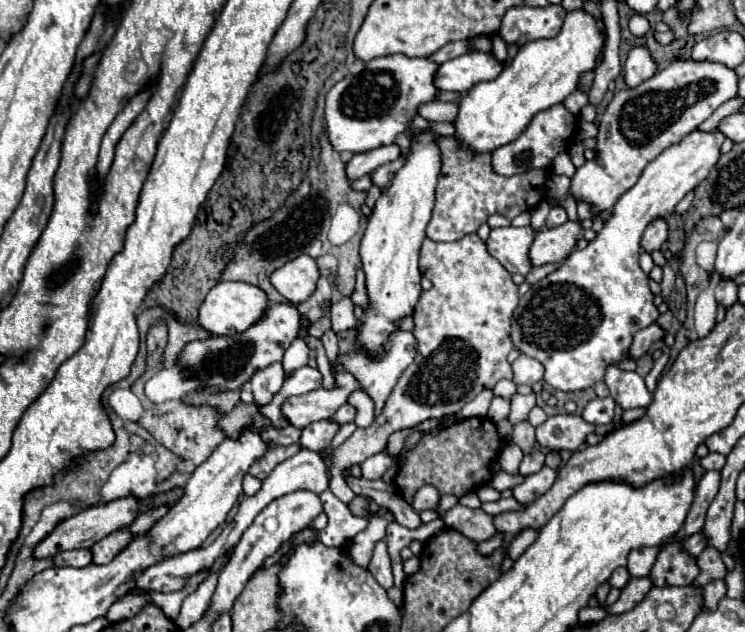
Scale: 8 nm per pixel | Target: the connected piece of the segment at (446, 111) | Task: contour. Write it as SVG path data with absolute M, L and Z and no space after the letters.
M434 100L432 104L424 104L424 108L420 108L420 116L426 118L428 122L434 122L434 120L454 122L458 116L458 104Z

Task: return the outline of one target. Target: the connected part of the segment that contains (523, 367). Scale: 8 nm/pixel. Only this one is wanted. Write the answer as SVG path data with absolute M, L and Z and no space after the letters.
M520 354L512 362L512 370L514 370L516 384L530 384L532 386L534 382L540 382L544 376L544 366L536 358L530 358L526 354Z

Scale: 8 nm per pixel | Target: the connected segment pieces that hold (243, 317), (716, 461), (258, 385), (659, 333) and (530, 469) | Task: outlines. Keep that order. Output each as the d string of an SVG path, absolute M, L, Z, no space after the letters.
M218 282L208 292L204 304L200 306L198 322L210 334L234 336L234 334L242 334L244 330L254 326L258 320L262 320L266 308L268 308L268 296L262 288L256 288L256 286L244 284L244 282Z
M710 452L710 454L704 456L704 458L696 458L696 462L698 462L704 470L720 470L720 468L724 466L726 458L724 458L722 454L714 454L714 452Z
M274 362L274 364L266 366L264 370L258 370L250 380L256 404L268 404L272 400L272 396L280 390L282 382L284 382L282 362Z
M650 324L648 328L642 328L640 332L636 332L634 342L632 342L632 348L630 348L630 358L632 358L632 360L642 358L642 356L646 354L646 350L648 350L654 342L658 342L658 340L664 338L664 334L666 334L666 332L664 332L658 324Z
M534 450L532 454L526 454L522 464L520 464L520 474L522 476L528 476L528 474L534 474L538 470L544 468L544 454L540 450Z

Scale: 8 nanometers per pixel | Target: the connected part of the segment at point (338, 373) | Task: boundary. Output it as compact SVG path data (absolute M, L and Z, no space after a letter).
M328 330L322 336L322 344L326 348L328 360L332 362L336 386L330 390L320 388L320 390L308 392L304 396L292 396L292 400L288 400L288 404L284 404L284 416L288 416L288 422L296 428L306 428L308 424L312 424L316 420L332 418L336 414L336 410L348 400L348 396L352 392L360 390L360 382L348 370L344 370L344 366L340 366L334 356L334 348L338 348L338 340L332 330Z

